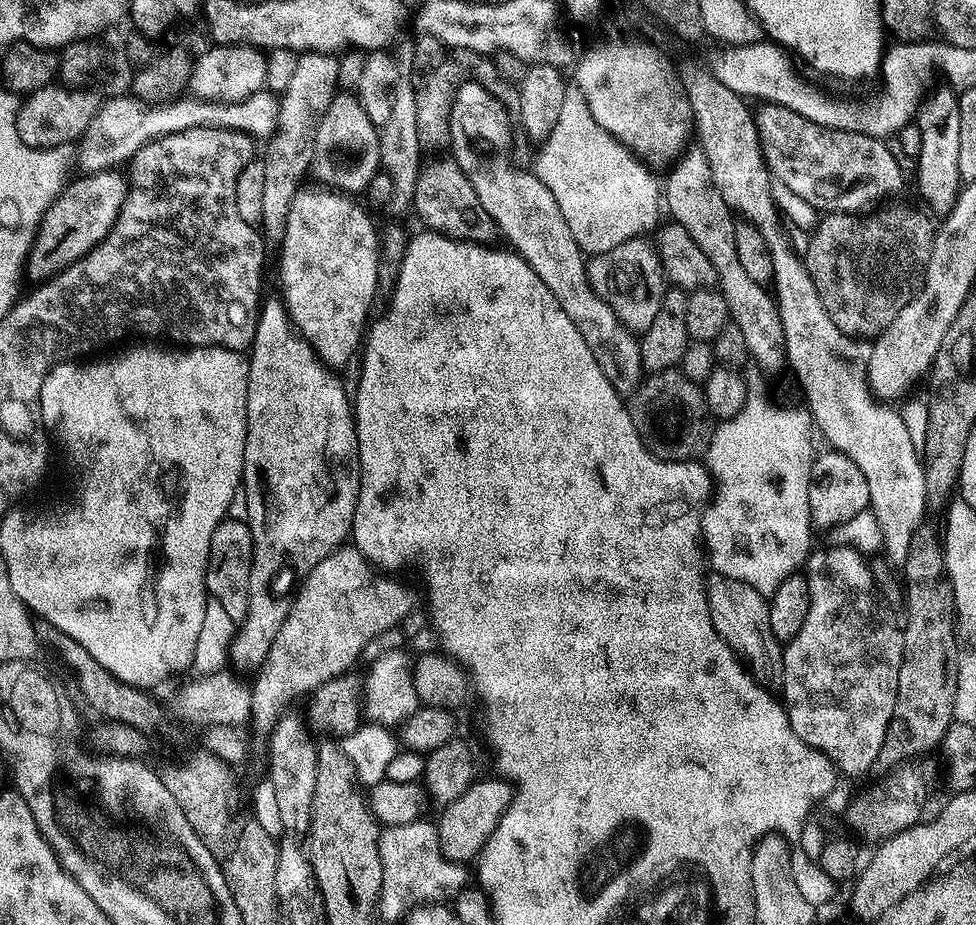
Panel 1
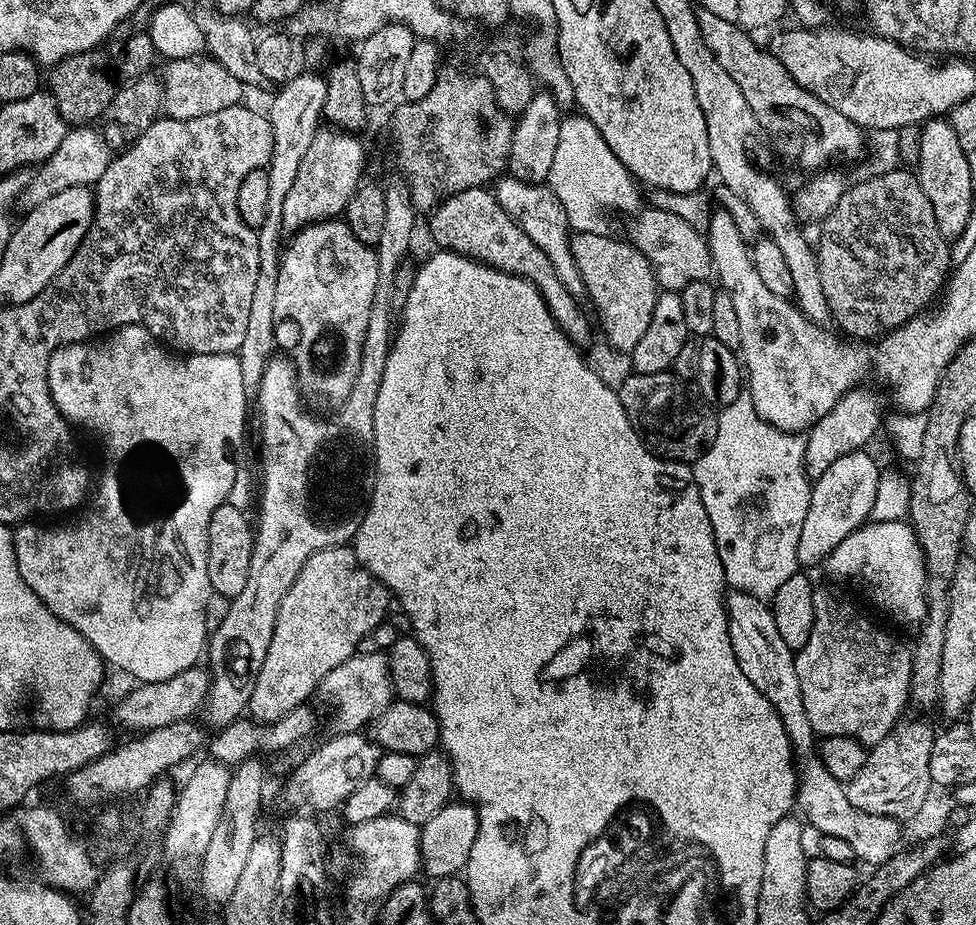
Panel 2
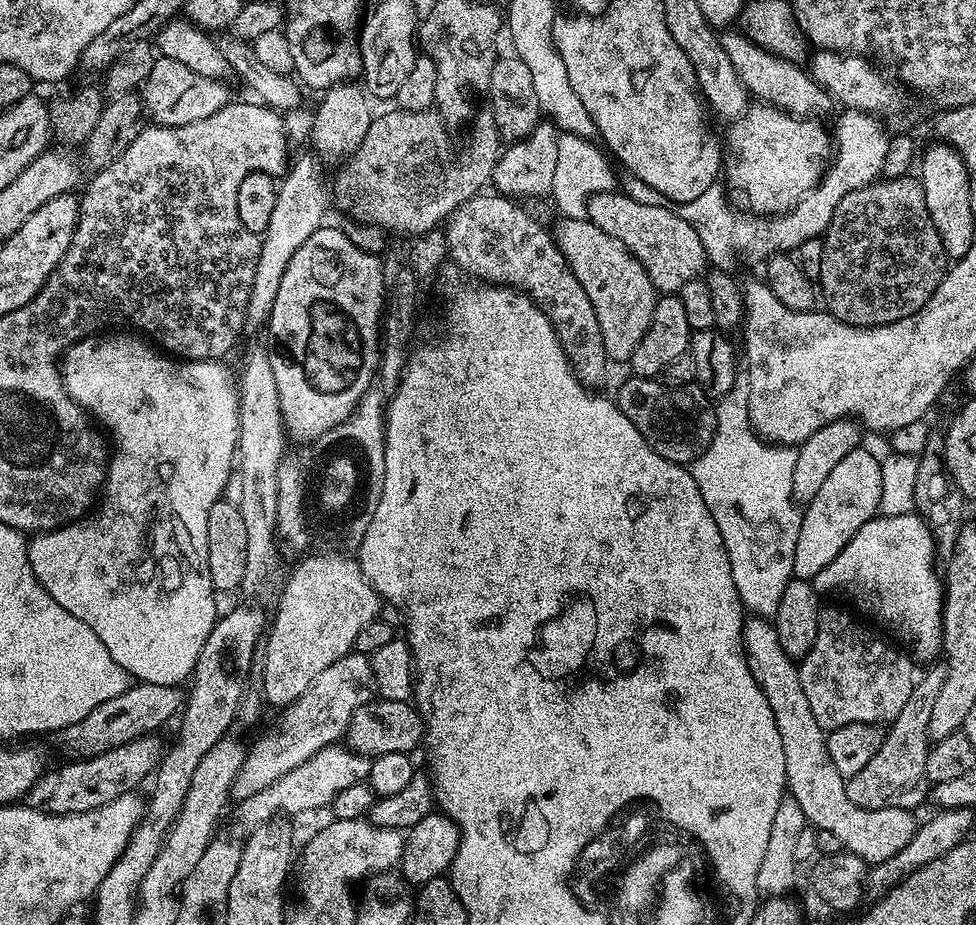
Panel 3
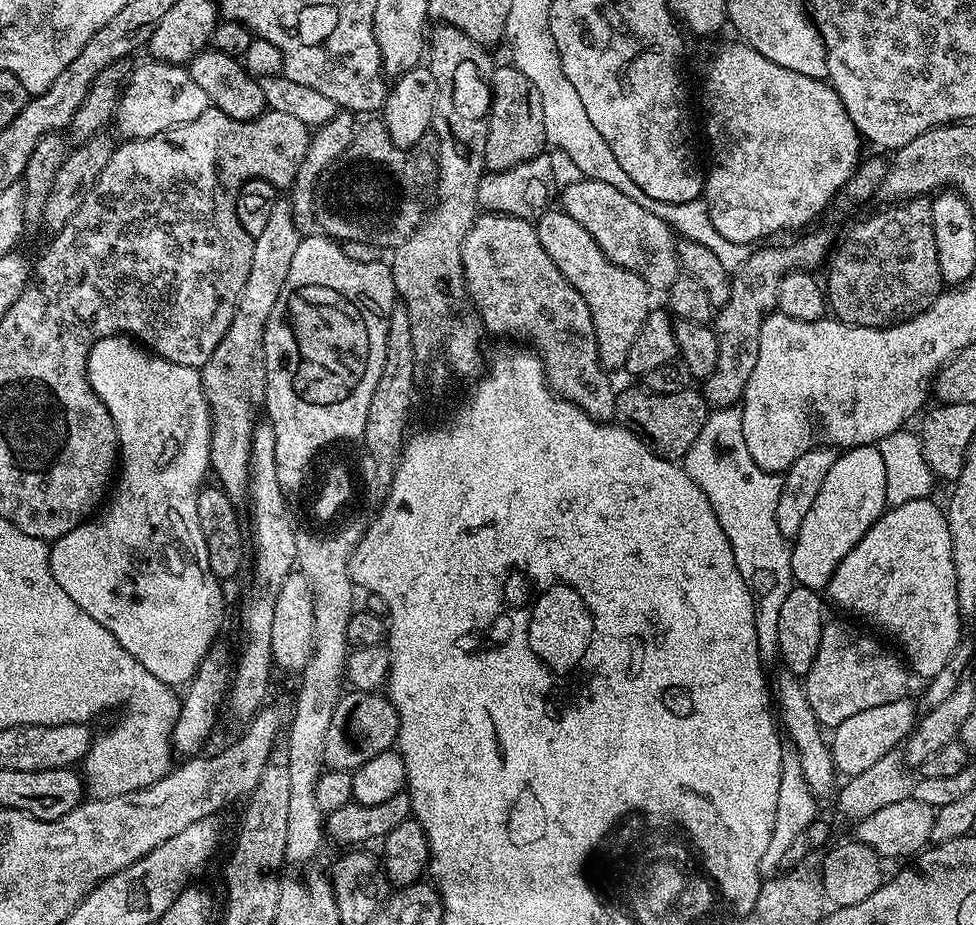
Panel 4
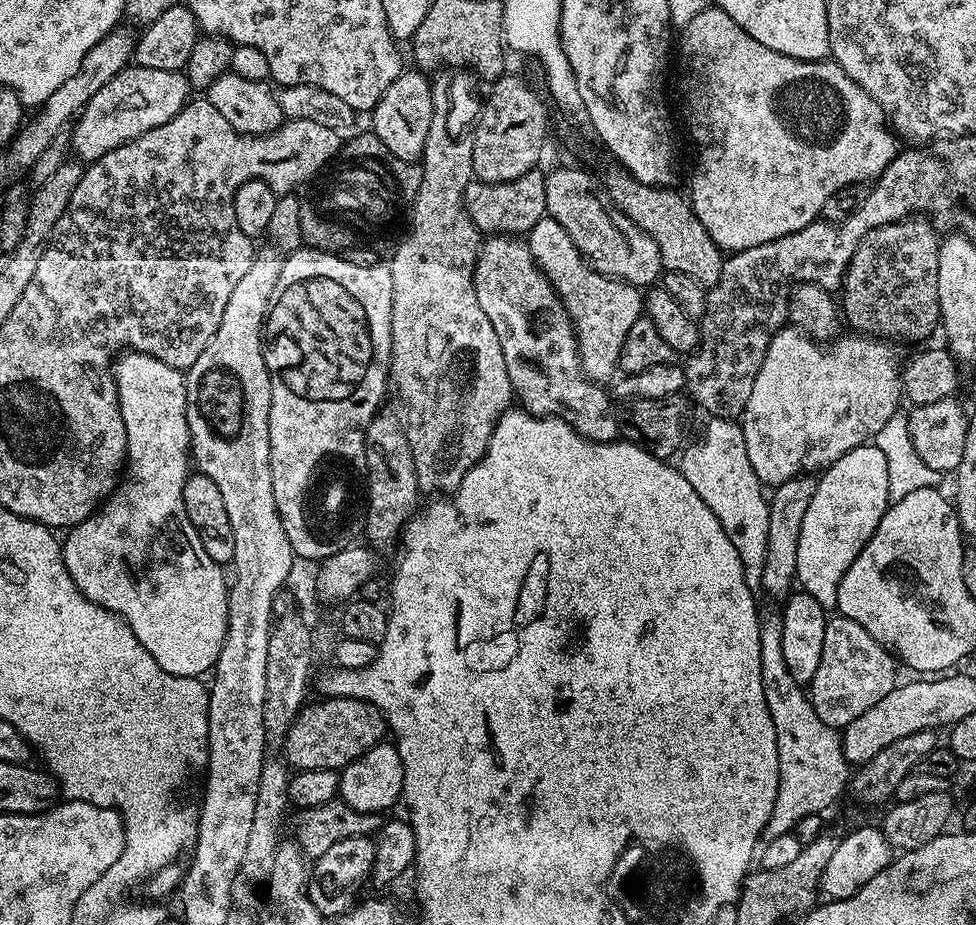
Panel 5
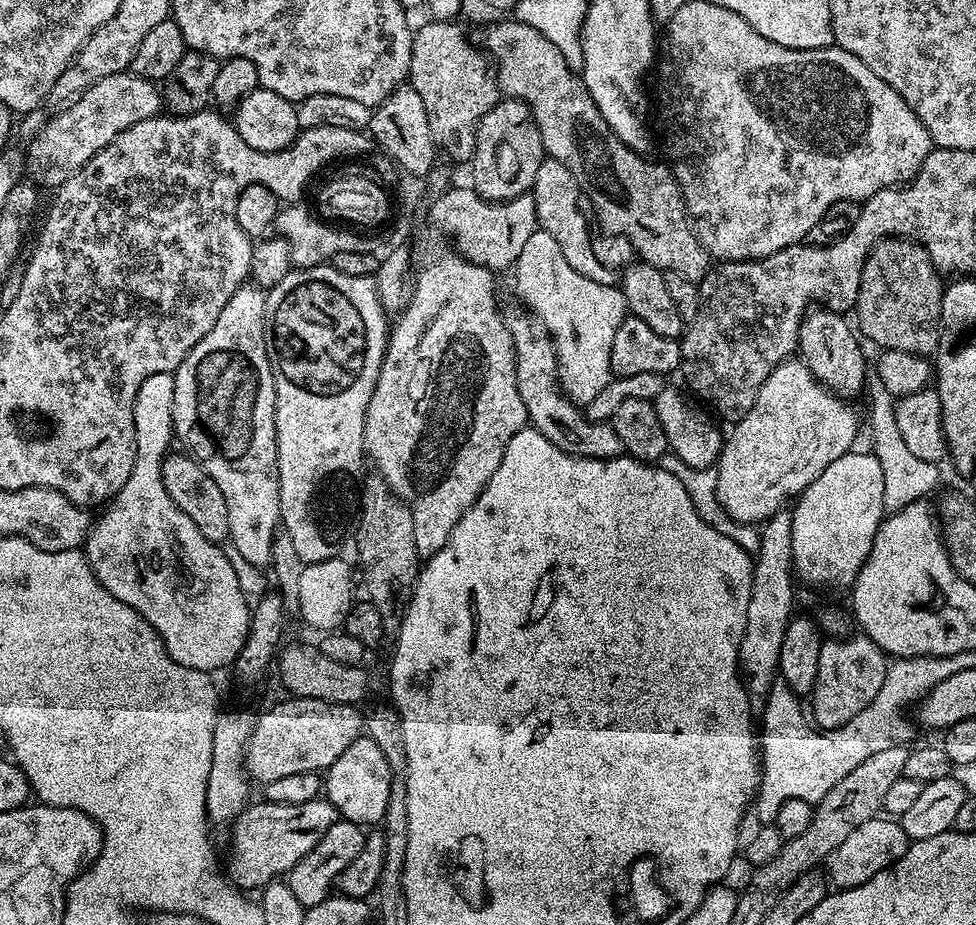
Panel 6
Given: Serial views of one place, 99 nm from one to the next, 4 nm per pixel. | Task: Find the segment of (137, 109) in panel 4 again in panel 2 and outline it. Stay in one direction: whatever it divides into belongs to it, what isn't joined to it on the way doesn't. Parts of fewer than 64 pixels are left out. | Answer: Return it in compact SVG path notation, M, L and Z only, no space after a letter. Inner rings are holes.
M211 58L169 60L163 66L162 112L170 120L189 120L202 118L202 114L218 114L218 110L226 110L241 103L240 95L246 92L245 85L234 78L234 74L226 70L226 66Z

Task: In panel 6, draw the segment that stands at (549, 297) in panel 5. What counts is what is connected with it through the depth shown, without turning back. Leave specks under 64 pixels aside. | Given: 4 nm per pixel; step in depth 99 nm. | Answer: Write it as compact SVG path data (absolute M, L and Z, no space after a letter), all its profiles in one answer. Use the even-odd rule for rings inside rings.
M519 310L511 317L507 317L506 323L516 351L516 381L518 382L518 394L522 394L522 402L528 411L528 424L542 434L558 450L562 450L571 456L581 456L591 460L609 460L615 456L625 455L622 446L622 438L614 434L611 423L602 420L589 420L582 411L581 405L572 403L560 390L556 375L556 347L552 345L552 338L544 331L539 323L534 322L533 317L527 311Z

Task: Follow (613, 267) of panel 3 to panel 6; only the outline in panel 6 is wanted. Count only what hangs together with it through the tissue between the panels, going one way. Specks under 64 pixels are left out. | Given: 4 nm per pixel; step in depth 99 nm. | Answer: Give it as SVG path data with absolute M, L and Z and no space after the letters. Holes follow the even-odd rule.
M549 232L530 234L514 265L516 292L529 313L534 314L556 347L556 375L561 392L574 404L587 406L614 379L610 346L618 326L629 315L623 291L616 284L599 284L578 274L562 254L562 246Z

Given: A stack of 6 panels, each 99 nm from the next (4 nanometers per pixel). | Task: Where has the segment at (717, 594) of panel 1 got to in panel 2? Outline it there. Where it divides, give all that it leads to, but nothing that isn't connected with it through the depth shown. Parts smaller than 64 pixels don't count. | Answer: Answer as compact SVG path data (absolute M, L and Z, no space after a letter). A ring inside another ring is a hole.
M733 591L727 593L726 607L730 646L734 650L734 658L738 658L738 666L742 666L742 674L746 674L746 678L750 678L750 682L754 682L754 686L758 686L761 694L772 703L774 710L778 710L795 755L810 755L818 737L810 726L810 718L806 718L806 706L802 704L802 686L798 686L794 649L786 646L778 635L771 607L750 594Z

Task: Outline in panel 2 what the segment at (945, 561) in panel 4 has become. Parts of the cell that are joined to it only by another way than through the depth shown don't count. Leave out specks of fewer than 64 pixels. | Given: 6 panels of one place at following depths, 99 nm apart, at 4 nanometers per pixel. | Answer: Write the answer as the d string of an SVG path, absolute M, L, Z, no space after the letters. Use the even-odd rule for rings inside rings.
M907 519L894 522L872 520L862 525L850 538L842 538L822 565L836 580L849 580L868 595L880 612L900 624L919 626L928 609L926 602L926 566L922 546Z

